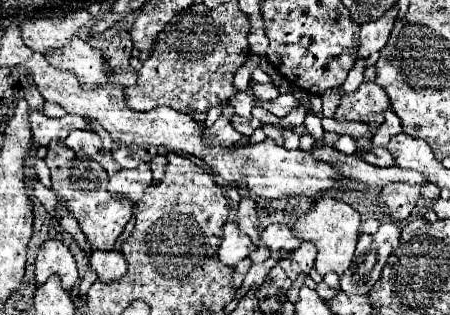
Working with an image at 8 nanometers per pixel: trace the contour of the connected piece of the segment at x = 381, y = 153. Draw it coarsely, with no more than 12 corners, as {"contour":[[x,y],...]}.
{"contour":[[376,145],[362,151],[360,159],[376,167],[392,167],[392,155]]}

